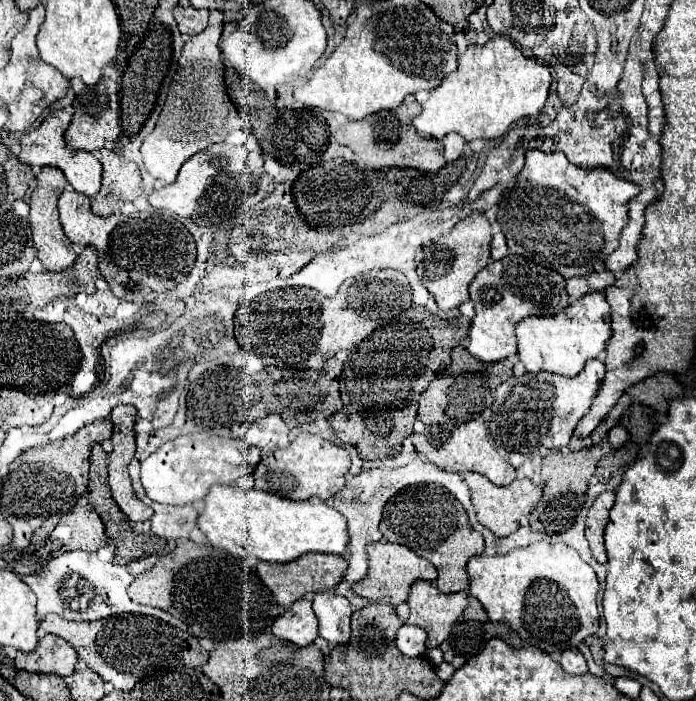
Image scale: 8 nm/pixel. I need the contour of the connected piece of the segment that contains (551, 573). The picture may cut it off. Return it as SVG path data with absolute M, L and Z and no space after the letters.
M536 542L524 548L516 548L504 556L472 556L466 564L466 572L470 578L468 592L476 596L488 616L494 622L508 624L518 636L532 646L538 646L544 652L564 652L576 644L580 644L584 638L594 636L598 630L598 608L596 608L596 596L598 596L598 578L590 564L586 564L578 552L566 544L548 544L548 542Z

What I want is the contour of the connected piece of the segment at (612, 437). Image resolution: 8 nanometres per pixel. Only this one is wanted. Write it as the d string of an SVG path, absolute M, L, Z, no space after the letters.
M614 426L614 428L606 434L606 440L608 440L614 448L620 448L620 446L628 440L628 432L626 432L622 426Z

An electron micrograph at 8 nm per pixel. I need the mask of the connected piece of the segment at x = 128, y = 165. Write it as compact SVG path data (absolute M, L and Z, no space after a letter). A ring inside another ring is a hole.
M124 144L120 146L120 154L116 152L102 152L102 158L100 158L102 166L104 166L104 178L102 178L102 190L98 192L98 202L96 198L92 200L92 212L94 214L100 214L100 216L110 216L110 214L116 214L120 212L120 208L126 204L126 202L136 202L136 200L146 200L148 194L152 190L158 190L162 186L166 186L168 182L162 182L162 180L156 180L152 178L150 174L146 174L142 162L140 162L140 146L138 144ZM140 180L140 182L138 182ZM106 196L112 196L112 198L106 198ZM116 196L116 198L114 198Z

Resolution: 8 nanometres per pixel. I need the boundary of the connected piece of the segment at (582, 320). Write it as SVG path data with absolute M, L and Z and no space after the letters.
M590 292L574 300L564 312L556 316L528 316L516 324L518 358L528 372L552 372L562 376L576 376L586 360L596 358L610 336L610 306L604 292Z

